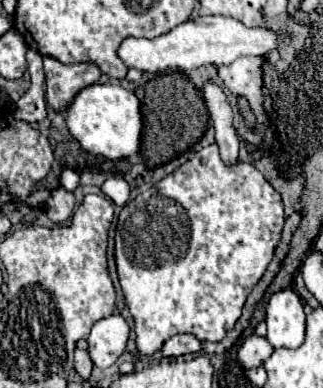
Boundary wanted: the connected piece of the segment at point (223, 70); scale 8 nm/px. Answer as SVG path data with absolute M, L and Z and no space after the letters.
M247 57L217 67L217 75L231 95L249 101L249 107L257 117L255 131L261 131L261 125L267 119L267 111L263 109L263 63L265 57Z

